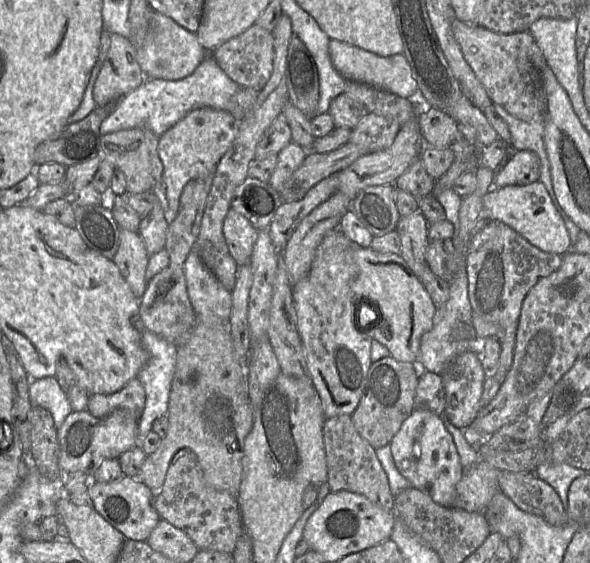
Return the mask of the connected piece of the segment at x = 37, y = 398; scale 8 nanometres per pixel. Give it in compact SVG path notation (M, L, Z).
M55 377L31 380L29 385L31 407L39 406L48 410L59 429L73 408Z

